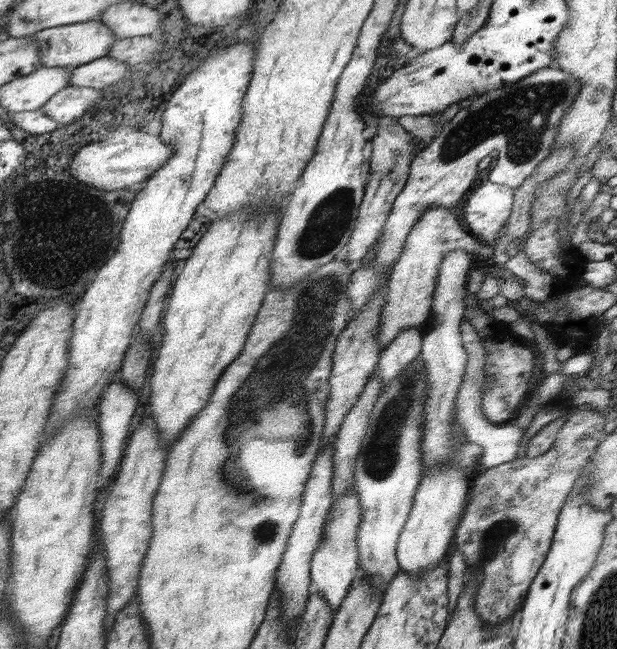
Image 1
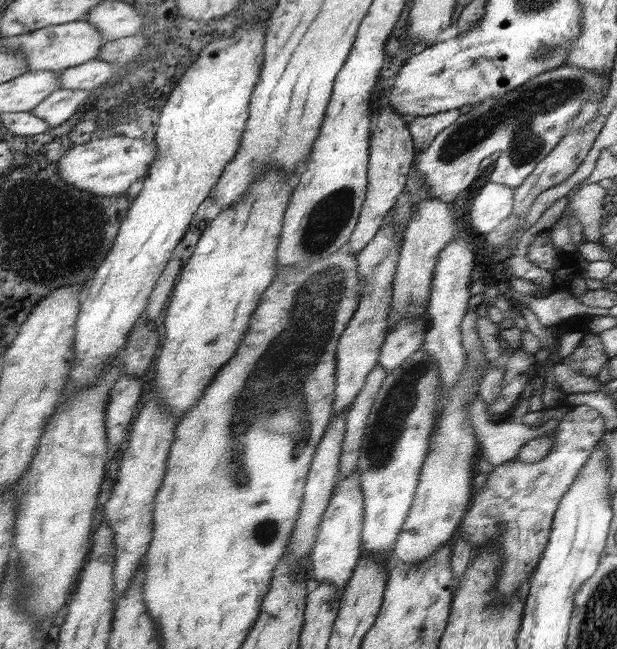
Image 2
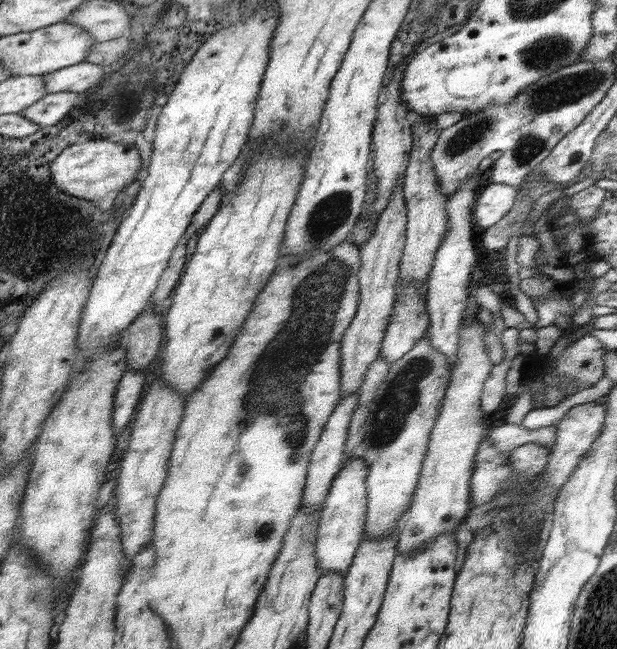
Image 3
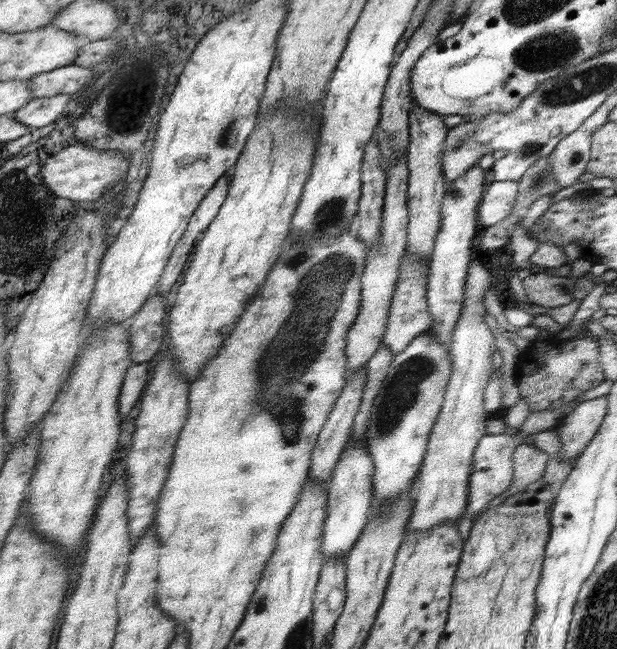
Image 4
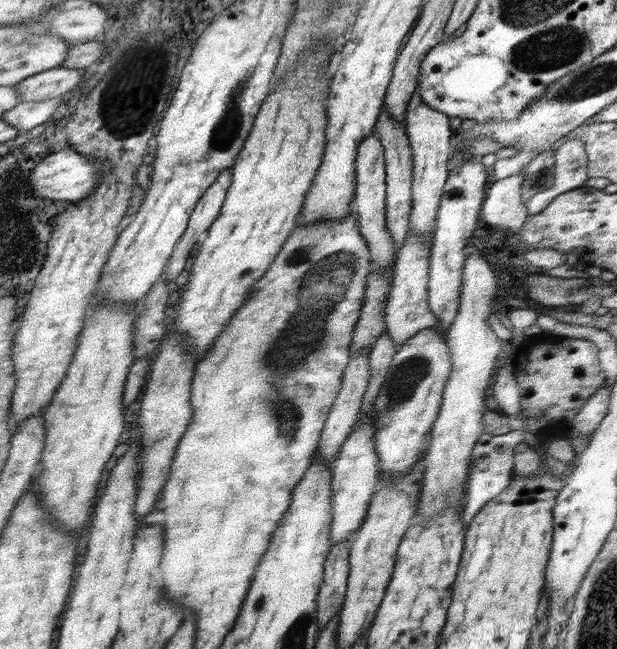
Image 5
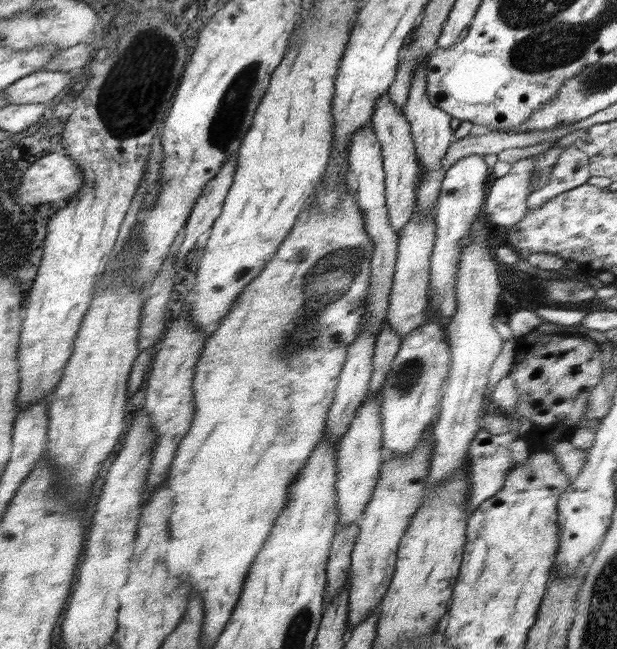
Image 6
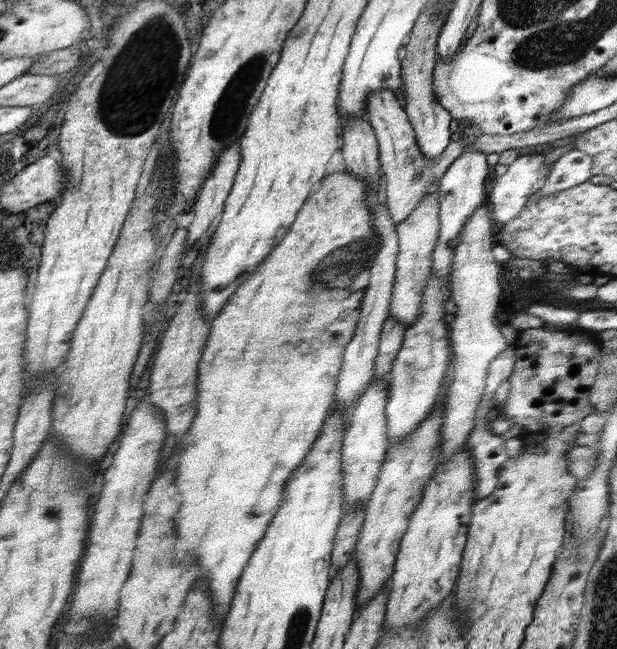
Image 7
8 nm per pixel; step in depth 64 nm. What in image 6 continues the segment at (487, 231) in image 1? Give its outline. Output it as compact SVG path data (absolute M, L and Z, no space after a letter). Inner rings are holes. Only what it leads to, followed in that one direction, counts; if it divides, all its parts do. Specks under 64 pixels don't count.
M532 157L519 159L508 174L497 178L490 186L483 212L495 225L511 227L525 217L530 207L528 199L532 193L530 182L534 167Z

